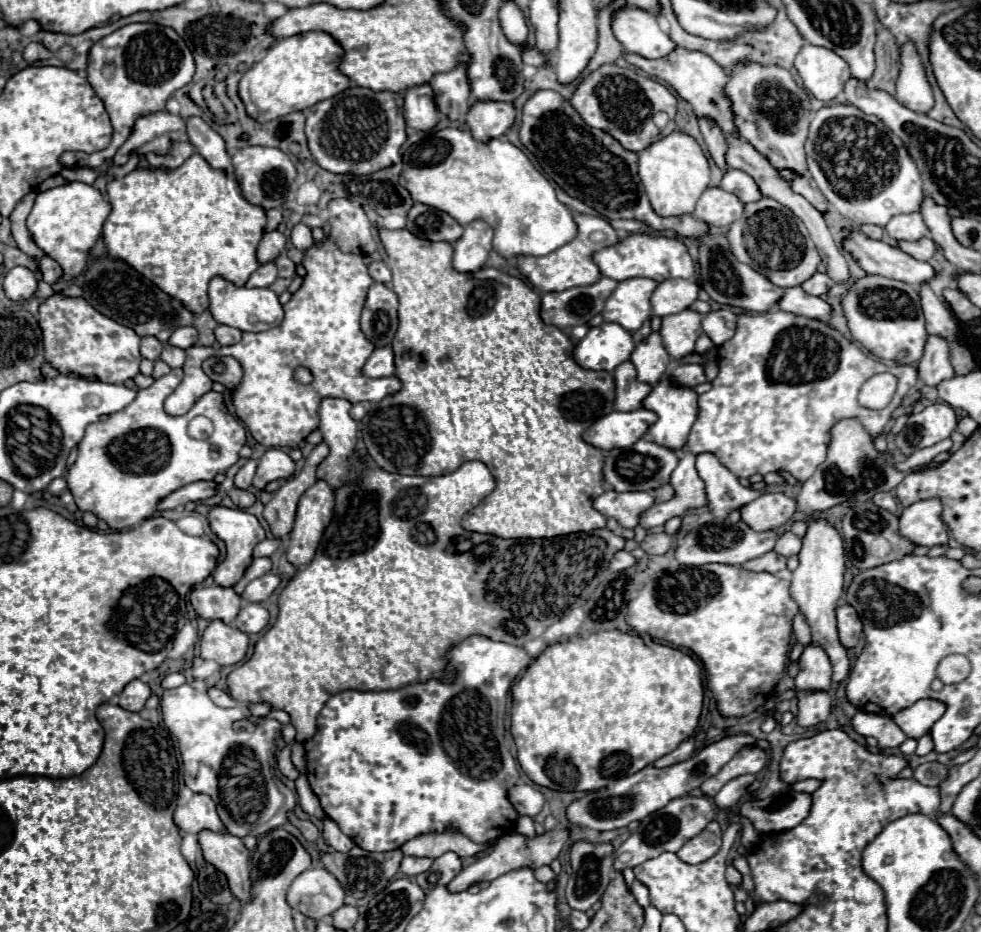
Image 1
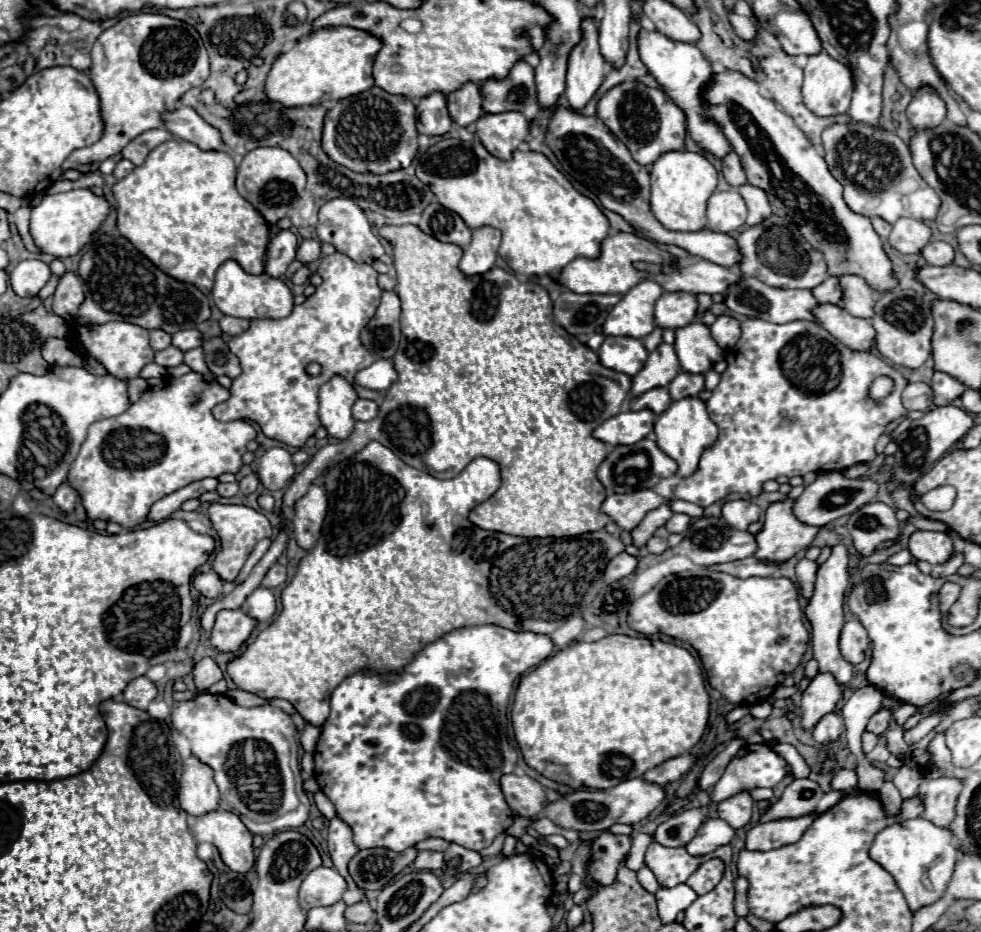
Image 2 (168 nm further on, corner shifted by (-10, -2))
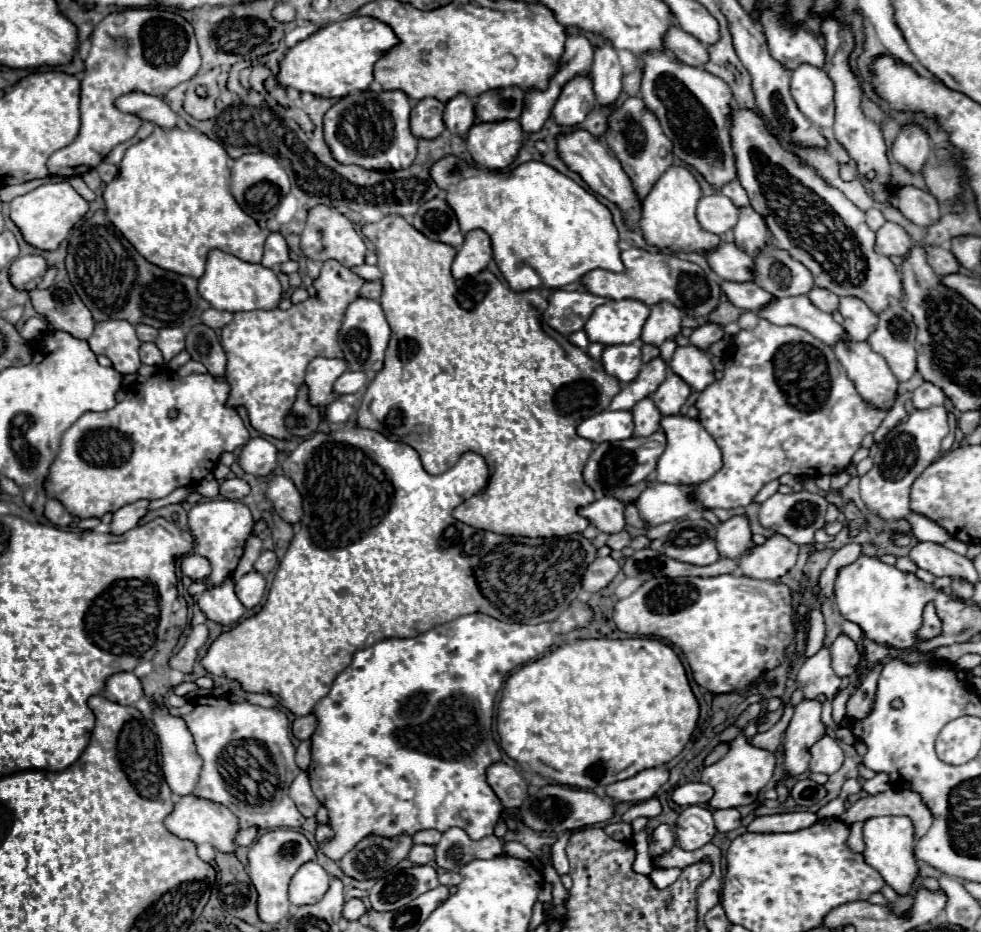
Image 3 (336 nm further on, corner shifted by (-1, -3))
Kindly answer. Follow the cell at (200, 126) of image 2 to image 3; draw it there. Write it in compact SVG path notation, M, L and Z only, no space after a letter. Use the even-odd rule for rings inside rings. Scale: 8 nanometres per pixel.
M128 92L128 94L122 94L114 102L114 106L120 112L134 114L134 116L148 120L148 122L154 122L162 128L178 126L176 112L160 96L150 96L150 94L144 94L144 92Z

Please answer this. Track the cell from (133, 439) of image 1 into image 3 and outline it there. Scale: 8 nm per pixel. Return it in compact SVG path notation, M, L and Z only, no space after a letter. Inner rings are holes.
M162 370L162 372L156 372L154 376L146 378L146 382L136 382L128 388L126 396L122 402L118 402L114 408L106 410L106 412L84 412L64 434L62 434L62 440L60 440L60 452L58 456L54 458L54 462L50 464L50 470L48 470L48 476L44 478L44 492L48 498L54 498L58 502L64 504L64 508L72 514L72 516L78 516L78 518L102 518L106 512L114 512L118 510L120 506L124 504L130 504L130 502L136 502L140 498L146 498L146 500L154 500L154 498L164 498L168 496L172 490L176 488L188 488L192 484L196 484L198 480L206 478L206 474L210 474L216 464L218 464L218 458L222 452L234 452L236 448L244 446L250 438L242 418L238 416L236 408L228 406L226 400L228 400L228 394L230 394L230 386L228 382L218 382L214 376L210 374L190 374L190 376L178 376L176 372L172 370ZM170 410L178 410L178 416L176 418L170 418Z

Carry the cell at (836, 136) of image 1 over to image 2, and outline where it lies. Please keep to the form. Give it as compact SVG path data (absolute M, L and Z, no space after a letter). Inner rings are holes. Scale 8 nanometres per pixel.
M851 121L829 125L821 141L825 149L823 159L831 175L843 185L843 199L851 211L869 219L881 217L887 223L895 223L901 217L935 219L941 199L911 163L911 151L901 137L883 127L867 127L867 123Z

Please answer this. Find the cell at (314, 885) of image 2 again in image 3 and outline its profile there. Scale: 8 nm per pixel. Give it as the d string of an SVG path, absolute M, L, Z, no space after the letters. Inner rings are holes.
M306 862L290 882L290 902L296 906L316 904L328 890L330 874L318 862Z

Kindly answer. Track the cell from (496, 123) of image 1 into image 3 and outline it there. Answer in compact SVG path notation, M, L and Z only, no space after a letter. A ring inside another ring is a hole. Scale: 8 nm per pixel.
M518 120L474 124L466 136L466 148L474 162L488 170L502 170L514 162L522 148L524 132Z

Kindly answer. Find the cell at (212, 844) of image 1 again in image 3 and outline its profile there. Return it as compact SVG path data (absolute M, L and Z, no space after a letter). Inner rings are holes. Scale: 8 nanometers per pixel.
M194 794L180 796L174 802L174 810L166 816L164 824L178 838L192 840L196 844L208 842L214 848L218 848L220 852L234 852L234 836L238 832L238 818L224 804L218 804L218 802L212 802L206 798L198 798Z

